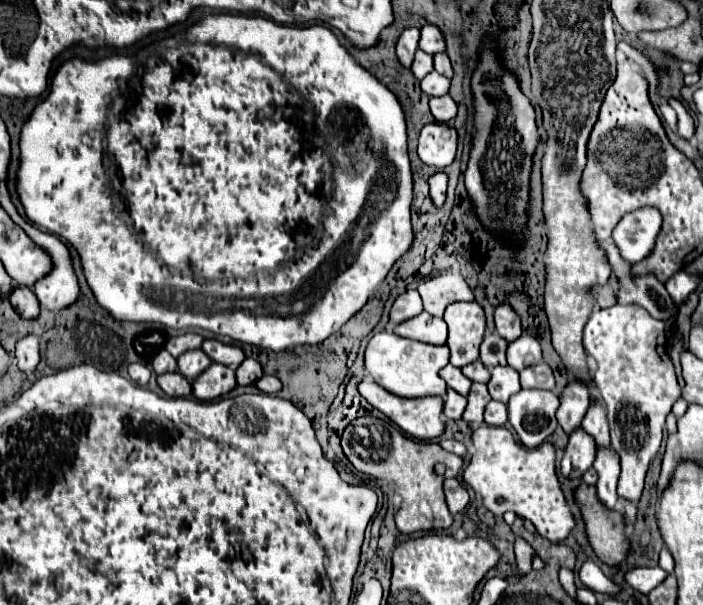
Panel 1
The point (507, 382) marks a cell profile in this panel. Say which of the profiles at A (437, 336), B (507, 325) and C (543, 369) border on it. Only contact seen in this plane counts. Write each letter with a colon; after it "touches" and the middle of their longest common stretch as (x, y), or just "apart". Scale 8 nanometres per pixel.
A: apart
B: apart
C: touches (519, 380)

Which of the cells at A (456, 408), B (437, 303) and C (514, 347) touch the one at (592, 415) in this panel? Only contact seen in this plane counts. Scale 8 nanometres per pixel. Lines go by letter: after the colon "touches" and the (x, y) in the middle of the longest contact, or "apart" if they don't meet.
A: apart
B: apart
C: apart

